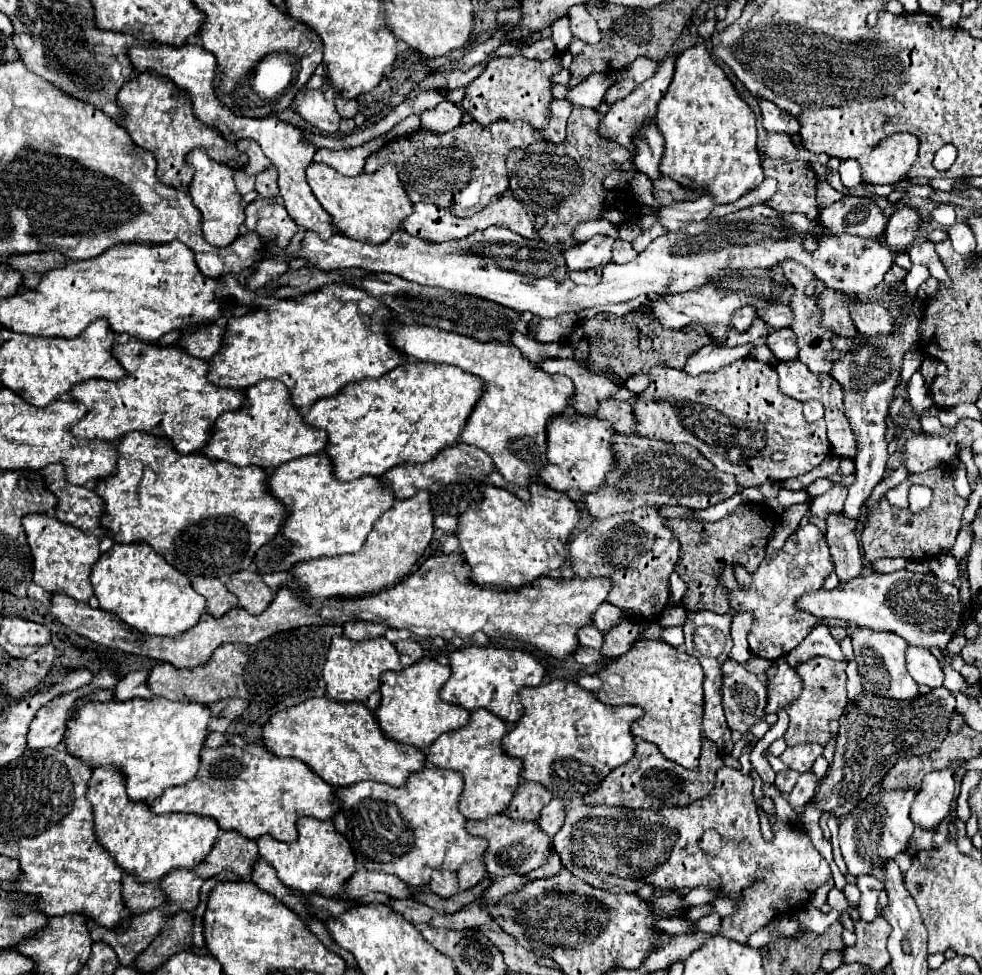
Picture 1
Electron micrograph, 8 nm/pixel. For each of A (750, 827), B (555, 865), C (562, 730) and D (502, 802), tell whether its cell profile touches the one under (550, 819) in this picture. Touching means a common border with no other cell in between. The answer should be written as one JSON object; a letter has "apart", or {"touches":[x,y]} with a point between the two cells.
{"A":{"touches":[563,822]},"B":"apart","C":{"touches":[559,798]},"D":"apart"}

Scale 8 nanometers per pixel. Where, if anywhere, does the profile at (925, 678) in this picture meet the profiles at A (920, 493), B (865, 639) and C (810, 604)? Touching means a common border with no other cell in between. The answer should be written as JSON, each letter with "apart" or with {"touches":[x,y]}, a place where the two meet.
{"A":"apart","B":{"touches":[907,668]},"C":{"touches":[919,646]}}

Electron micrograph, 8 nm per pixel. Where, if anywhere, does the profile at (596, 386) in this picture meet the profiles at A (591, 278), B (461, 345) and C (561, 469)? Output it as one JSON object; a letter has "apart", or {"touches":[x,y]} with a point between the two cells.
{"A":"apart","B":{"touches":[567,376]},"C":{"touches":[583,414]}}

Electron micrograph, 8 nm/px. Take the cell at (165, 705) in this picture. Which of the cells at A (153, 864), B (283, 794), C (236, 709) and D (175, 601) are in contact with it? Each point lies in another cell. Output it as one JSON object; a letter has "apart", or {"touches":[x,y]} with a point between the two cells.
{"A":{"touches":[125,782]},"B":{"touches":[182,784]},"C":{"touches":[211,719]},"D":"apart"}

